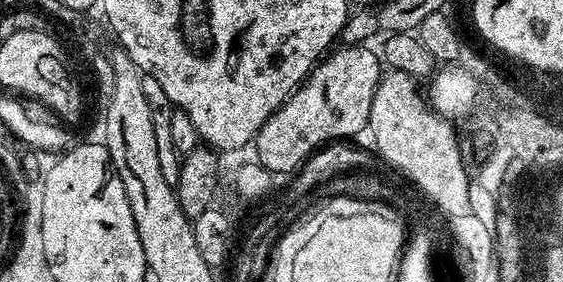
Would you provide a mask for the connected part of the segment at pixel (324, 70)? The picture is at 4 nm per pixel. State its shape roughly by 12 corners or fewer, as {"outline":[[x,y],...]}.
{"outline":[[328,51],[261,126],[258,163],[291,174],[370,122],[380,57]]}

